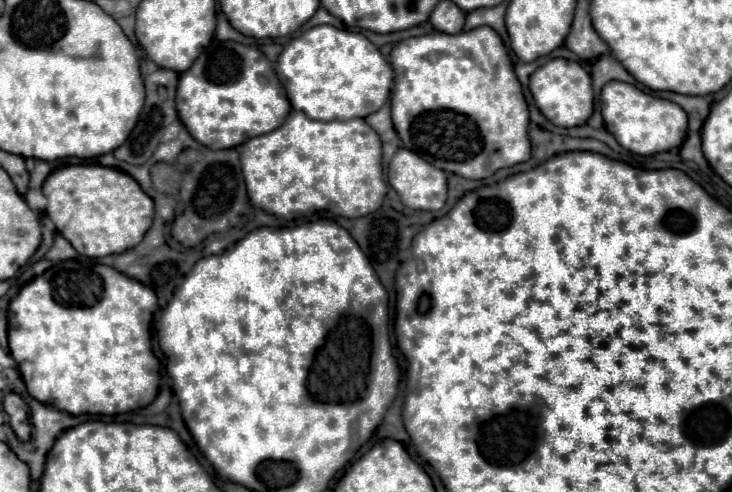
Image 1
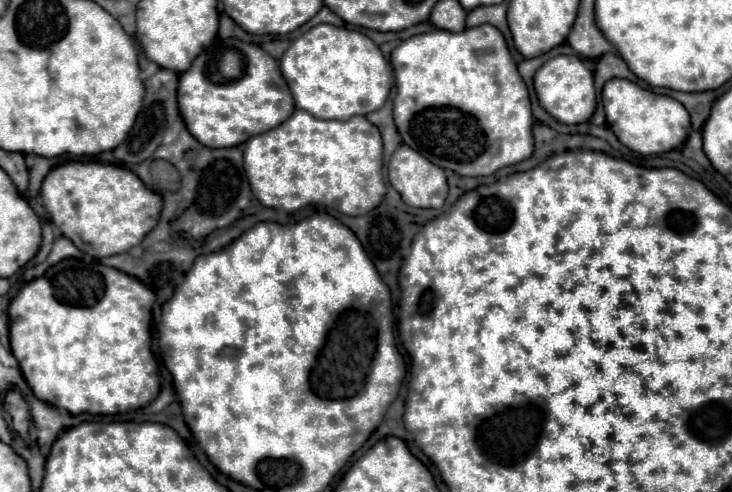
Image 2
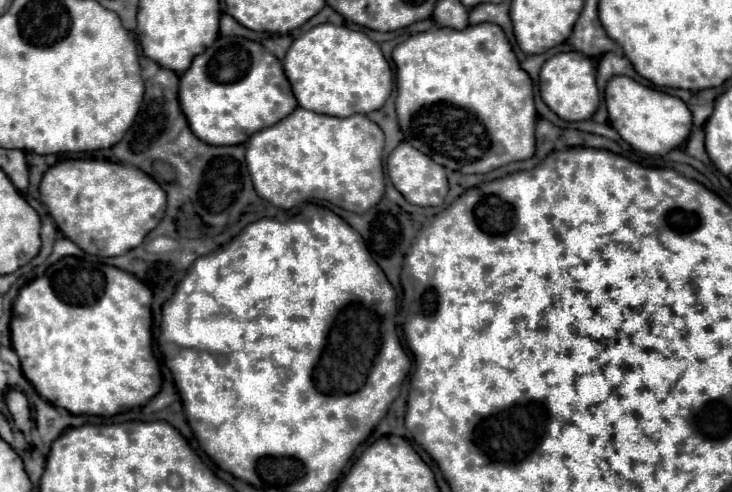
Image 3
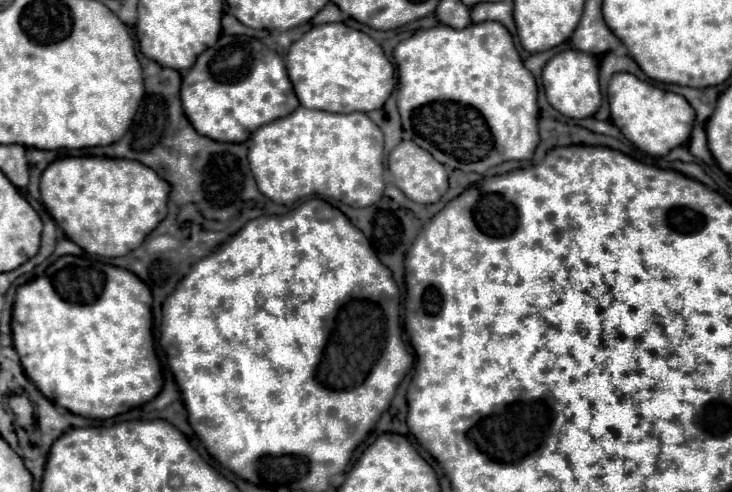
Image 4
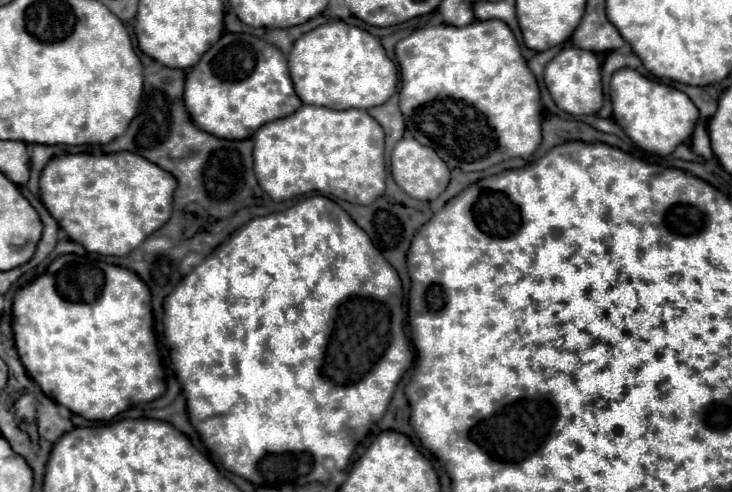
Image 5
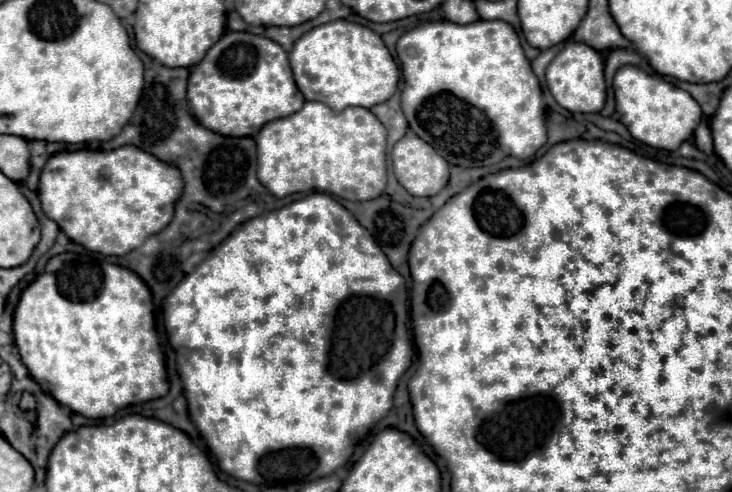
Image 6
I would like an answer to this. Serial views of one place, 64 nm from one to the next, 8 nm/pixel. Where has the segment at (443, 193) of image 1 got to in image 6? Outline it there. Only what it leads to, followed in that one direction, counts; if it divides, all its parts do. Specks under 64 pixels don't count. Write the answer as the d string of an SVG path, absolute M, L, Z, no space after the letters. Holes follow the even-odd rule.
M406 134L392 150L396 180L412 196L434 196L450 178L450 164L416 134Z

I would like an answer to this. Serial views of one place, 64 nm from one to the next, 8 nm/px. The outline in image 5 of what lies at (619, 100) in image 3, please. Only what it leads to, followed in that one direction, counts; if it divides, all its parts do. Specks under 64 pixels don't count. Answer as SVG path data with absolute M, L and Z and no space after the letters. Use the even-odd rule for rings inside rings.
M622 68L612 76L610 98L614 106L614 120L624 128L632 142L654 154L672 154L678 144L690 140L698 122L698 108L684 92L650 80L632 68Z

